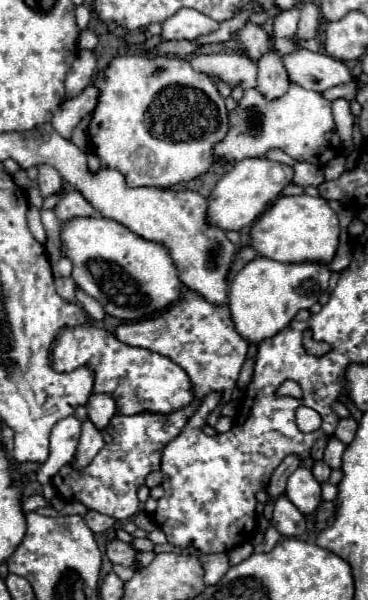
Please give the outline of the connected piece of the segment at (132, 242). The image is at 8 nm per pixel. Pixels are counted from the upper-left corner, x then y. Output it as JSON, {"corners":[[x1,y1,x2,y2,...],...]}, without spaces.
{"corners":[[73,217,65,221,61,227,61,251,63,257,73,261,71,279,113,317,127,321,147,319,181,297,181,281,165,247,137,237,107,217]]}

